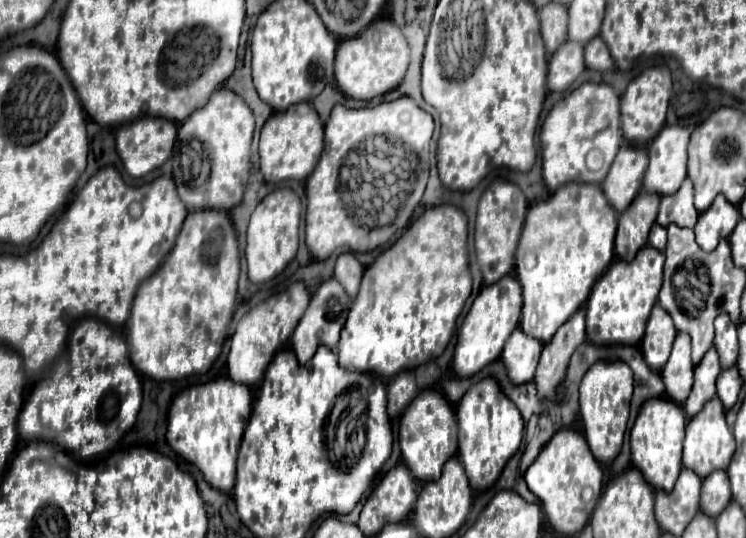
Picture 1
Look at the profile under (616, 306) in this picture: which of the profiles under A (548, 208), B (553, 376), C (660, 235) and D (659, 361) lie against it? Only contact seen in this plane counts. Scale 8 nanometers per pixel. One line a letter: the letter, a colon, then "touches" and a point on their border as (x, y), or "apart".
A: touches (596, 280)
B: touches (585, 322)
C: touches (655, 247)
D: touches (645, 323)

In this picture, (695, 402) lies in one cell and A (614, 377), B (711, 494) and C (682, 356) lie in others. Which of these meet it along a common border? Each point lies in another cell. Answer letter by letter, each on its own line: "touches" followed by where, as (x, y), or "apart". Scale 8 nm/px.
A: apart
B: apart
C: touches (692, 384)

